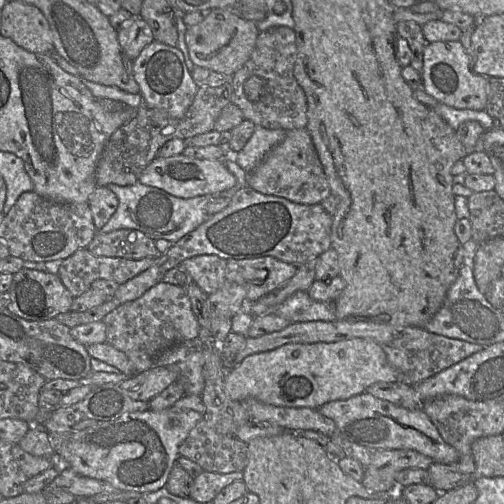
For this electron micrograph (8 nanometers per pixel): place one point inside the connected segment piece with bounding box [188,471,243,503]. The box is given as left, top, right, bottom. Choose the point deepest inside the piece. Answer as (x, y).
(205, 486)

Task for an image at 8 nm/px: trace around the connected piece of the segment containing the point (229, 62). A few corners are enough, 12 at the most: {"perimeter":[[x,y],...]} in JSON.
{"perimeter":[[211,9],[187,28],[197,67],[232,76],[251,57],[255,22]]}

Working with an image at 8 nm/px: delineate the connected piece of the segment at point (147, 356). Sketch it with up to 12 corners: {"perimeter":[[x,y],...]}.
{"perimeter":[[159,282],[103,322],[137,373],[200,326],[185,287]]}

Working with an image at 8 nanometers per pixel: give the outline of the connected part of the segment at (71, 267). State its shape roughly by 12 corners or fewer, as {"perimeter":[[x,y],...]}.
{"perimeter":[[81,248],[58,276],[75,298],[95,280],[120,285],[154,263],[94,256]]}

